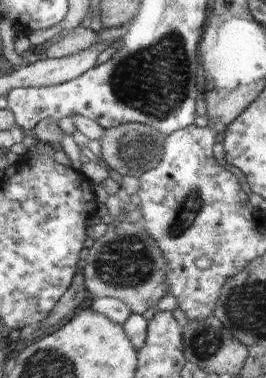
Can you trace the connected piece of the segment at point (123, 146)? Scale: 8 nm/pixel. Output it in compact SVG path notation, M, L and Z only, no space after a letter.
M125 122L105 130L104 137L100 139L102 146L101 162L118 179L125 175L140 177L157 165L166 136L158 133L151 126L131 122Z

